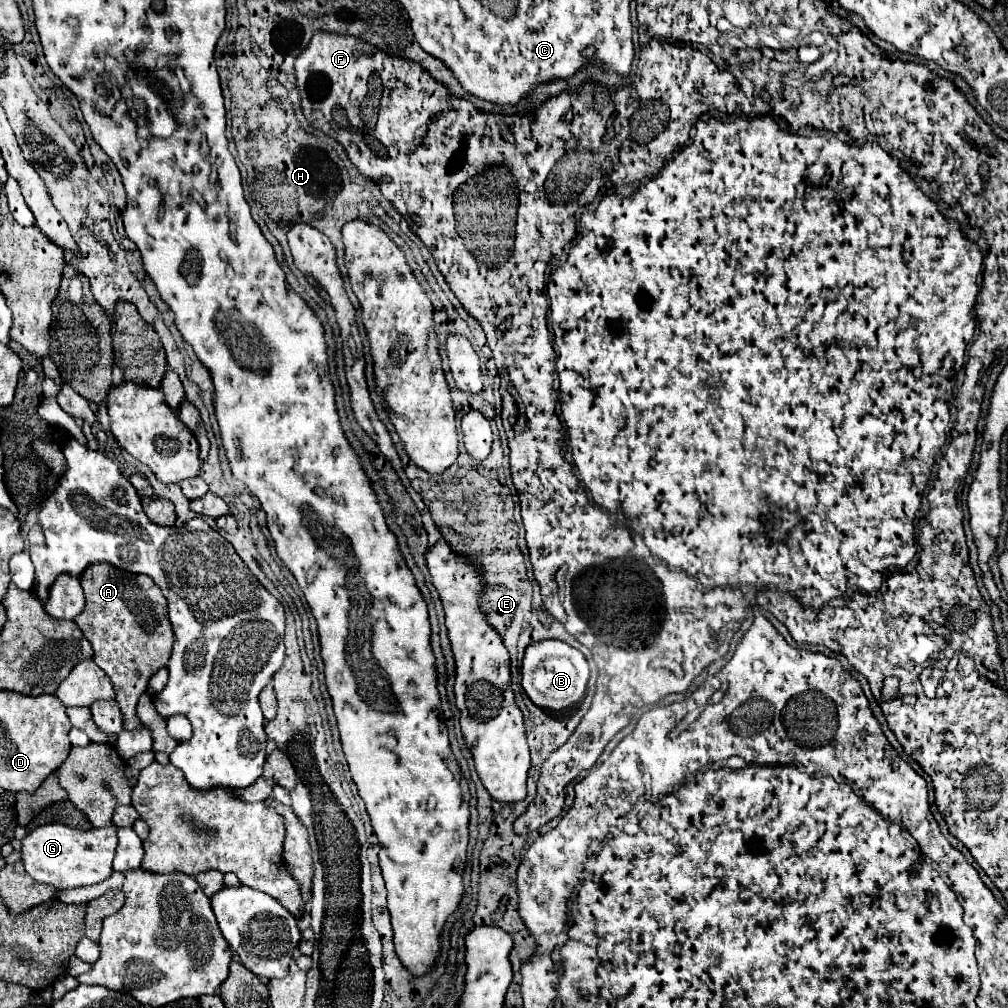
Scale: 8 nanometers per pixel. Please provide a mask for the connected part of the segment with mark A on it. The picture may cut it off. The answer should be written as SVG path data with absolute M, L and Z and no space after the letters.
M96 562L82 572L86 608L74 618L94 650L94 662L110 676L116 688L116 702L122 712L124 730L140 730L144 724L136 716L138 698L146 692L150 678L166 666L174 644L168 620L168 602L152 578L118 570L106 562Z

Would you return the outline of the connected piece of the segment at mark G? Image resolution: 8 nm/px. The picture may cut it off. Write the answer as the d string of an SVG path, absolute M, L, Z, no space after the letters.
M46 824L22 840L22 864L36 882L50 884L56 890L74 890L110 878L116 842L118 838L112 826L76 830L62 824Z

